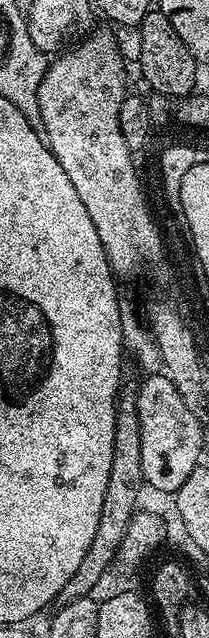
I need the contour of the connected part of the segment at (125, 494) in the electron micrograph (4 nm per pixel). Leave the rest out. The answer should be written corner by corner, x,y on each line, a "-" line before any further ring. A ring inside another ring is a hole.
124,390
115,405
115,432
113,433
113,465
109,465
109,485
105,485
105,501
101,504
101,521
97,521
97,533
93,533
93,541
89,544
89,553
85,553
77,573
69,577
65,589
61,589
58,602
77,601
77,597
85,597
94,592
94,587
103,579
103,574
114,564
124,540
131,519
135,515
139,503
139,490
144,490
141,473
141,429
137,417
135,391

